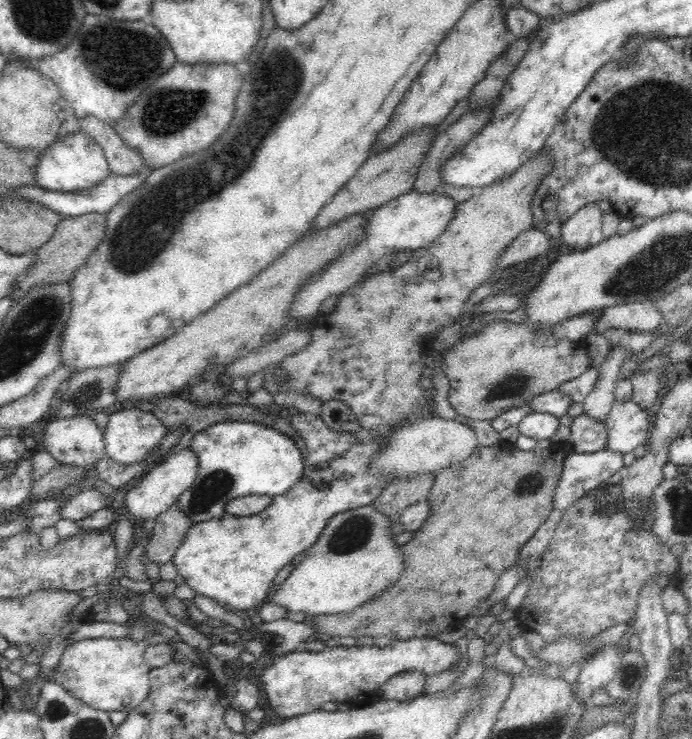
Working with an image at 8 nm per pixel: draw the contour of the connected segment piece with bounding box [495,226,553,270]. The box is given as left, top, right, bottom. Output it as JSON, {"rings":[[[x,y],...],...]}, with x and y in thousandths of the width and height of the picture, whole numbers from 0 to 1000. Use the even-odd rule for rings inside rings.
{"rings":[[[785,306],[753,314],[720,348],[715,363],[725,365],[737,357],[756,357],[760,352],[785,345],[798,327],[799,325],[793,322]]]}

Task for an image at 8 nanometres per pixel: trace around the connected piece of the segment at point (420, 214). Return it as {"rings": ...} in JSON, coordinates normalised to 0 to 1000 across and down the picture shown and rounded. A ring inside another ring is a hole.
{"rings":[[[595,257],[538,284],[532,291],[532,298],[526,300],[526,322],[514,327],[512,333],[494,338],[468,363],[457,365],[460,371],[451,371],[445,379],[436,382],[431,395],[425,395],[425,403],[416,417],[416,433],[434,436],[434,433],[448,433],[455,429],[471,403],[483,398],[490,399],[520,380],[527,368],[543,357],[549,348],[566,344],[572,338],[581,338],[581,336],[604,338],[627,327],[642,314],[645,303],[653,298],[659,277],[656,269],[637,264],[633,258],[610,261]]]}

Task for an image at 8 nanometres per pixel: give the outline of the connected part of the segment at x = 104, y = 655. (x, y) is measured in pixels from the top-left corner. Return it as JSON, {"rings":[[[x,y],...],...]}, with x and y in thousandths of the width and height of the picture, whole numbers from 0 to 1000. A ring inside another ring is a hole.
{"rings":[[[185,862],[121,863],[94,877],[75,908],[84,926],[130,958],[156,965],[165,961],[186,965],[212,943],[217,934],[215,908],[220,904],[208,893],[207,885],[207,874]],[[97,907],[107,907],[110,915],[101,916],[95,912]]]}

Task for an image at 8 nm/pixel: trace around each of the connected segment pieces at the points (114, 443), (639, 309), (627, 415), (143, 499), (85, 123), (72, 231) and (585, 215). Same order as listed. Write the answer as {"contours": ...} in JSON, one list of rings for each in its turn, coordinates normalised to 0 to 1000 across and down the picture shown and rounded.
{"contours":[[[[188,548],[163,552],[158,555],[158,562],[156,572],[147,581],[150,614],[181,633],[208,625],[217,612],[228,606],[241,586],[234,570],[220,558],[208,558]]],[[[932,405],[928,409],[876,415],[858,436],[857,447],[861,452],[871,452],[879,444],[936,451],[947,447],[957,437],[957,432],[948,413]]],[[[887,544],[874,568],[876,598],[873,608],[902,616],[936,597],[938,558],[926,555],[922,547]]],[[[269,605],[256,613],[246,616],[246,620],[223,631],[207,643],[199,656],[192,658],[179,670],[176,687],[184,693],[186,704],[195,709],[208,706],[211,702],[224,702],[236,693],[240,693],[256,677],[257,671],[277,655],[286,637],[286,616]]],[[[136,157],[114,161],[116,177],[132,184],[147,200],[162,235],[191,238],[210,225],[198,203],[188,200],[163,173]]],[[[145,288],[91,294],[75,322],[51,338],[52,346],[49,346],[49,355],[43,357],[43,363],[38,363],[35,369],[23,376],[23,387],[17,387],[17,392],[9,398],[9,402],[17,407],[17,414],[27,410],[27,406],[46,388],[87,384],[101,379],[110,364],[124,355],[130,341],[150,322],[150,311],[153,311],[153,291]]],[[[863,275],[840,280],[832,290],[811,303],[805,326],[844,337],[864,330],[871,323],[870,294],[874,286],[876,280]]]]}

